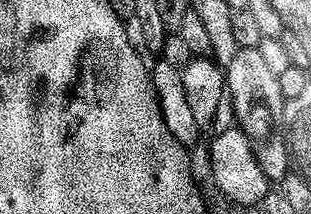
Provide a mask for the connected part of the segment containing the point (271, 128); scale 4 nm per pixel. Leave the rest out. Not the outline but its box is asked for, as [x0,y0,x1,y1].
[225,46,291,180]

